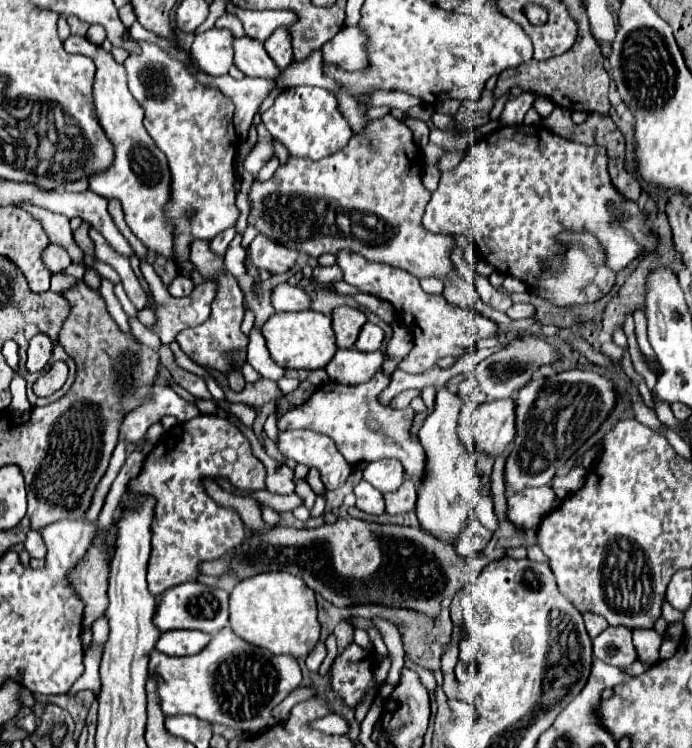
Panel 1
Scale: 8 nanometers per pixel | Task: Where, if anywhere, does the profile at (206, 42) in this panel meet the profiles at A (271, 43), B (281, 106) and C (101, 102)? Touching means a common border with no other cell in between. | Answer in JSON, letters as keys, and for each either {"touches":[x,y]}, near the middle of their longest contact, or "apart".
{"A":"apart","B":"apart","C":"apart"}

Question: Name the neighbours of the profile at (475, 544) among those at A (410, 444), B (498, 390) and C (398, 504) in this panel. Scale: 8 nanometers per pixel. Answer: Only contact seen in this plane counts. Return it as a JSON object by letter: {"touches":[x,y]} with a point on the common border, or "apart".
{"A":"apart","B":"apart","C":"apart"}

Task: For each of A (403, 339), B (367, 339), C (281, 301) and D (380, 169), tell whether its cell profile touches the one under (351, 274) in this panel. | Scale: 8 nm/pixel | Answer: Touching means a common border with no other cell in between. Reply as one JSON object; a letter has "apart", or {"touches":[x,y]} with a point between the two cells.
{"A":{"touches":[411,341]},"B":"apart","C":"apart","D":{"touches":[378,261]}}

